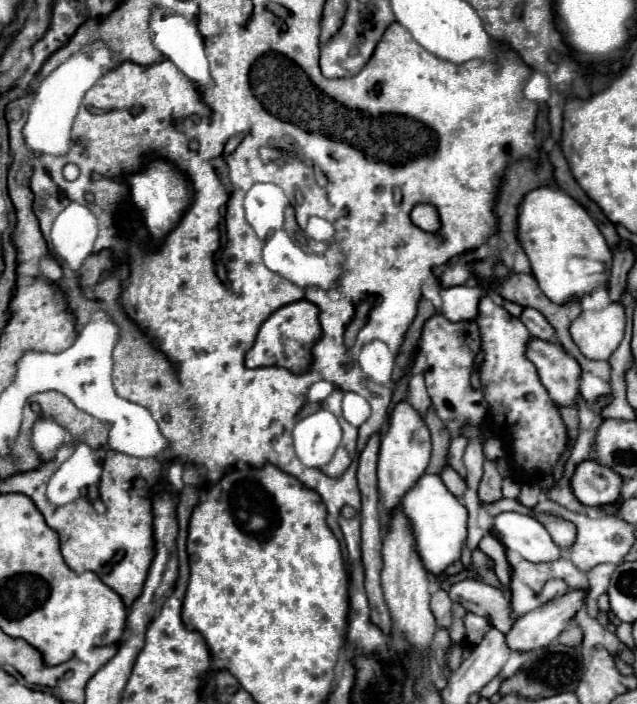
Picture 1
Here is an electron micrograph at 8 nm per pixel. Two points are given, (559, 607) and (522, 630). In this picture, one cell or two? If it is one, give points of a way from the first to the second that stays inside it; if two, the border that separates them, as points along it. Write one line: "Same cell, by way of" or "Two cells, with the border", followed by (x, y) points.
Same cell, by way of (539, 622)

